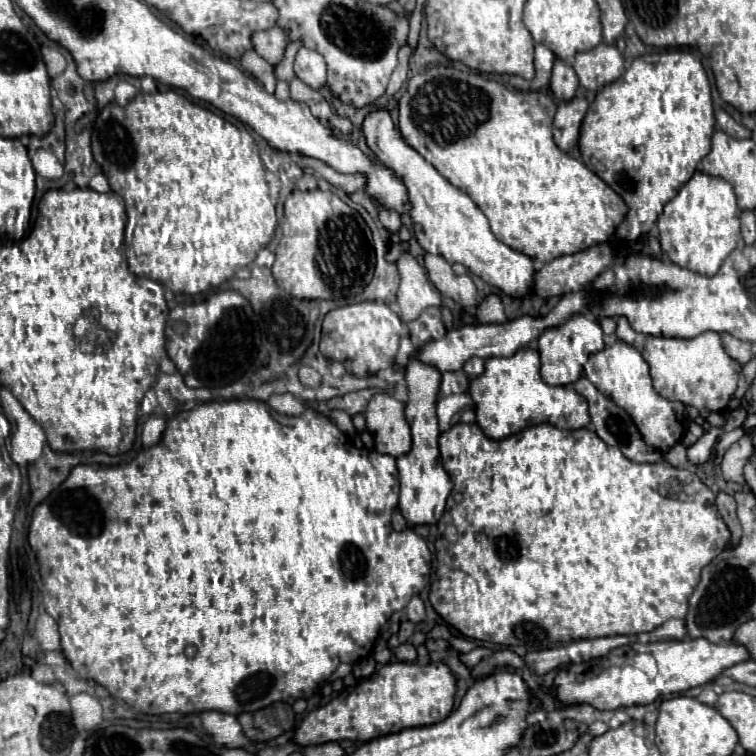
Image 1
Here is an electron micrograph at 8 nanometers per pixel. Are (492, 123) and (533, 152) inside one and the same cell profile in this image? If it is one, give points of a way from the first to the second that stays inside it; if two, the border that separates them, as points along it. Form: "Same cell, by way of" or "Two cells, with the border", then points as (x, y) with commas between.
Same cell, by way of (513, 146)

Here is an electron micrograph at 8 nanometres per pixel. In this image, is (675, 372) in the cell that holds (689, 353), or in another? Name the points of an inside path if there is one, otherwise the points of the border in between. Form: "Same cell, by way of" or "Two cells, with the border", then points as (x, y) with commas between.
Same cell, by way of (684, 364)

